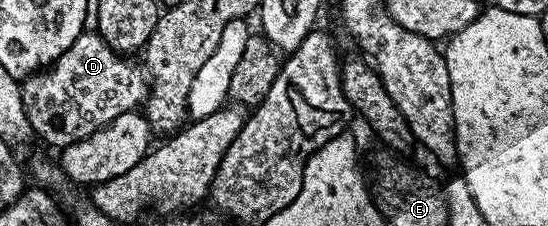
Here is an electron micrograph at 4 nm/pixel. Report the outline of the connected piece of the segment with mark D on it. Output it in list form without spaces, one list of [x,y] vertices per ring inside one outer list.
[[[85,31],[51,67],[23,80],[20,96],[33,132],[55,149],[63,149],[90,137],[122,113],[137,110],[147,100],[150,83],[145,68],[132,59],[111,48],[97,32]]]

